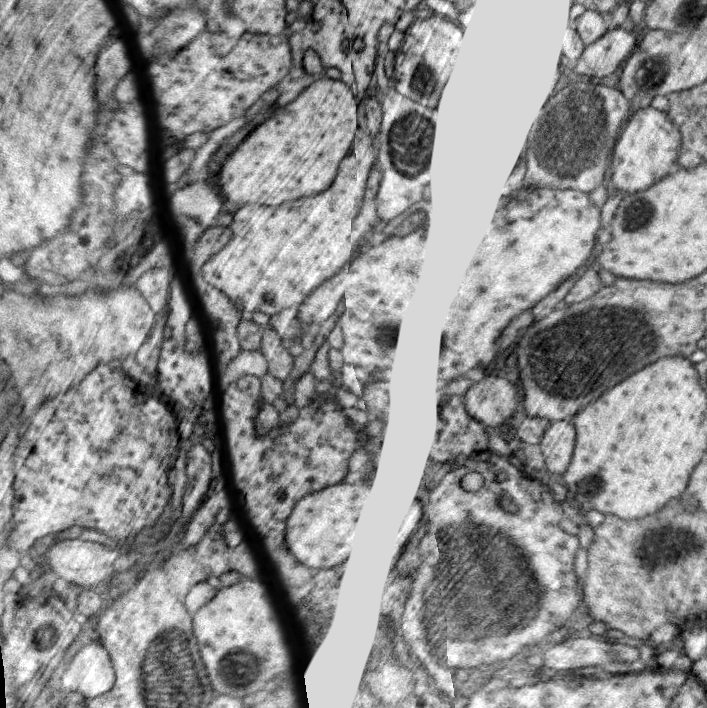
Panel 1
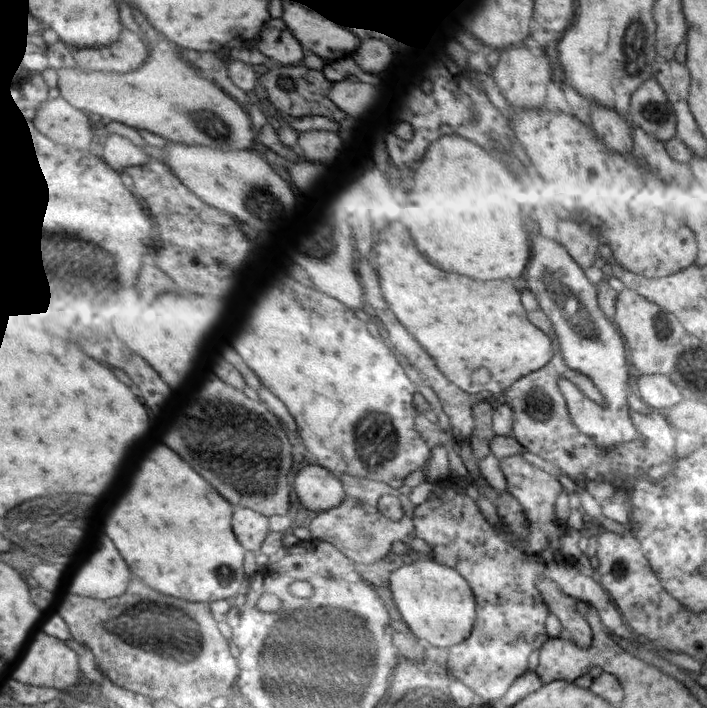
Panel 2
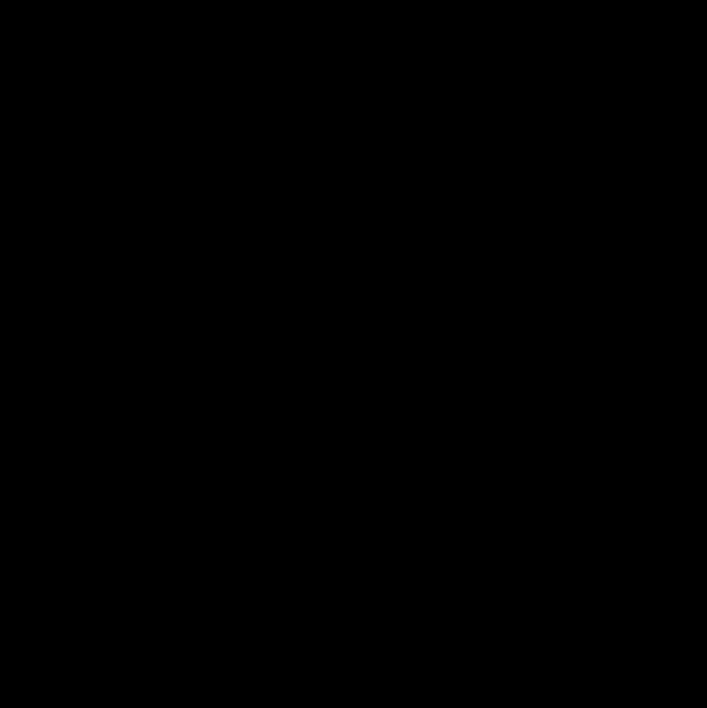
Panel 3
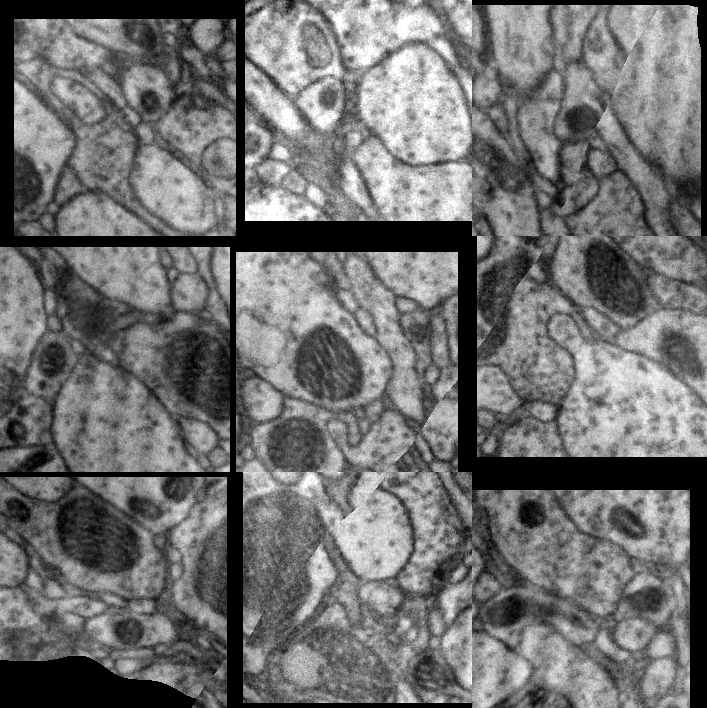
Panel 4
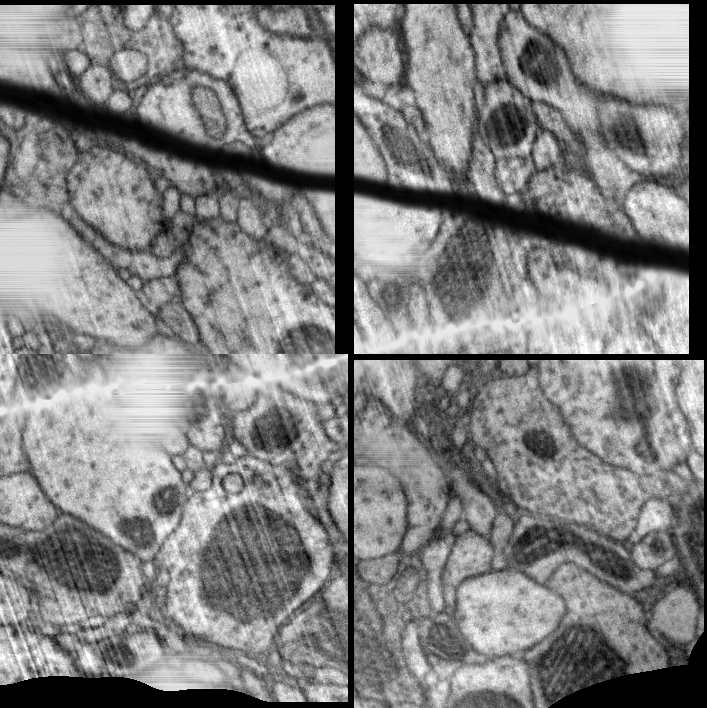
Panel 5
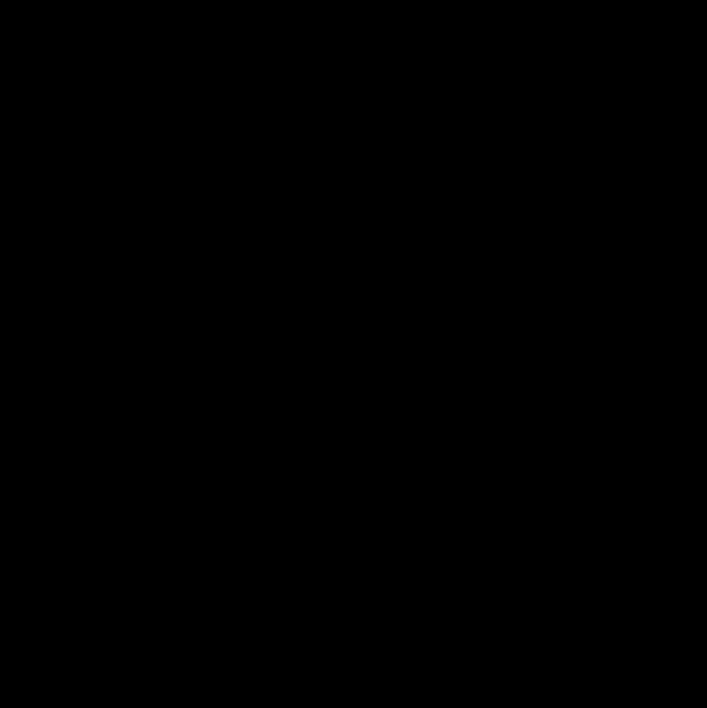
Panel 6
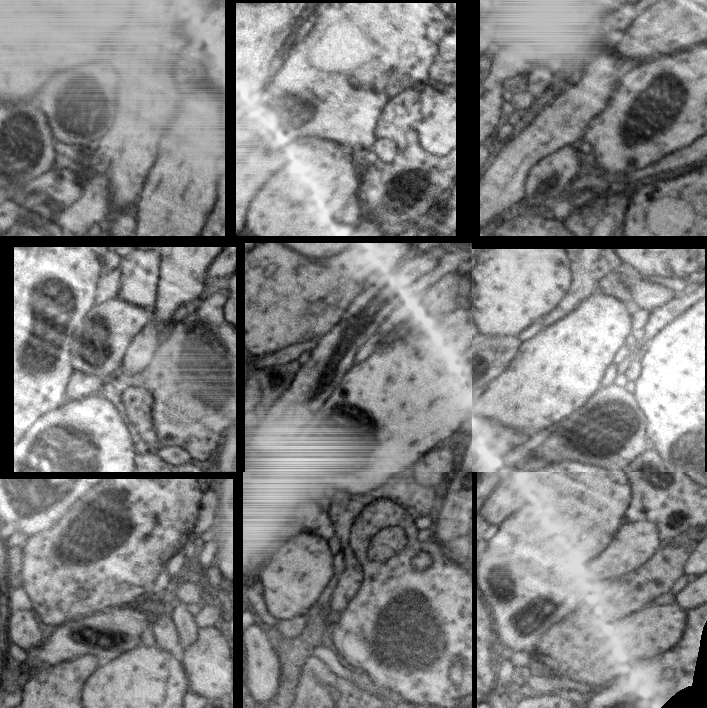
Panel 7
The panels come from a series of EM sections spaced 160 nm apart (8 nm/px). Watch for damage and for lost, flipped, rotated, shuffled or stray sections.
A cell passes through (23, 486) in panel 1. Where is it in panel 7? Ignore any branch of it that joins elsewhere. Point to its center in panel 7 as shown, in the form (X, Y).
(69, 459)

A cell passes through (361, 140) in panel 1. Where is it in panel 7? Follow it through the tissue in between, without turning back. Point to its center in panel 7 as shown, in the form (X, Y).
(279, 299)

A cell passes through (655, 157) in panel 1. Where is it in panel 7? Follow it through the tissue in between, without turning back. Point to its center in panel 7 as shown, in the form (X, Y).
(521, 275)

